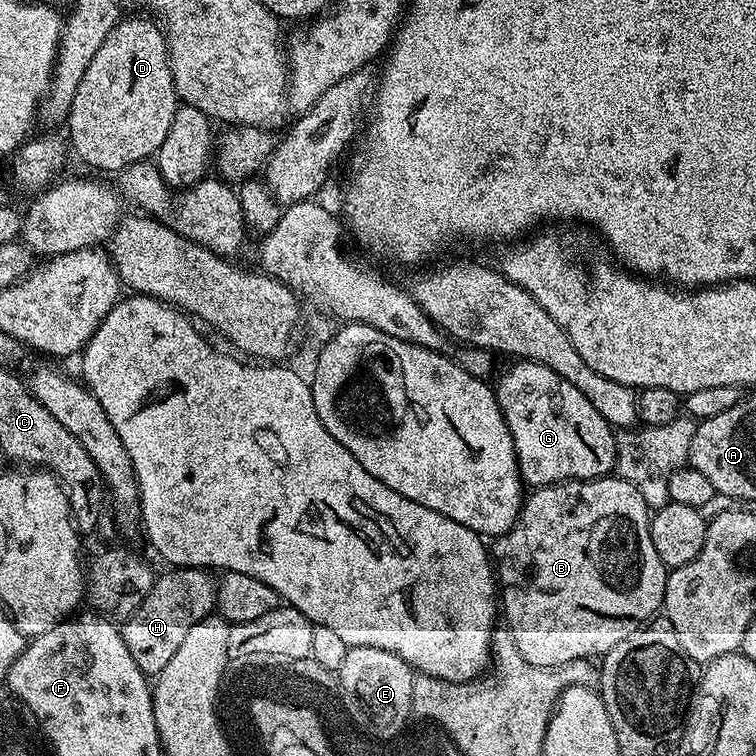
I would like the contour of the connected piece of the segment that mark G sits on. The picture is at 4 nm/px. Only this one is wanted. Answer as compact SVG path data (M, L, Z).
M516 360L494 384L520 467L520 477L533 489L565 480L597 480L616 466L616 435L612 425L586 402L586 397L550 366Z

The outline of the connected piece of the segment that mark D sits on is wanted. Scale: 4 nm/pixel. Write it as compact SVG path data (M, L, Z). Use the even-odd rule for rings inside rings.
M144 16L137 20L121 19L106 34L106 42L94 53L86 74L82 74L82 82L78 82L78 91L68 111L66 136L71 151L80 155L82 163L100 172L119 174L126 166L155 157L162 142L166 142L166 134L170 134L170 122L174 122L178 97L168 61L168 41L163 27L155 19Z

